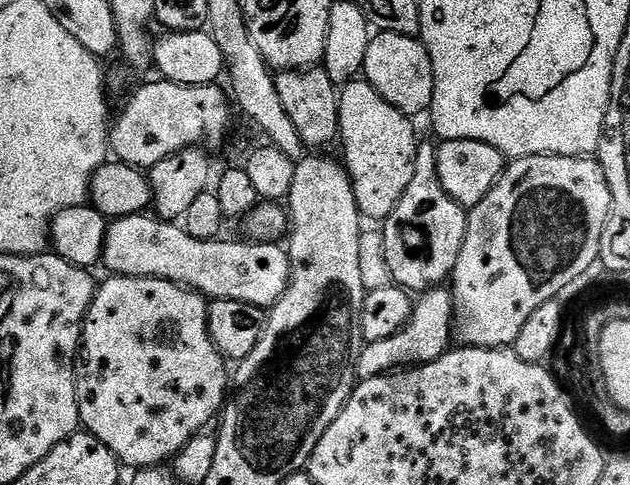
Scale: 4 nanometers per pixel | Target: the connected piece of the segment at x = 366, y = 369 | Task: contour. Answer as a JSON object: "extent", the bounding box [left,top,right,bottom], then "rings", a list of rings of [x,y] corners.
{"extent":[358,289,456,380],"rings":[[[435,289],[432,291],[427,291],[425,294],[421,296],[414,304],[414,316],[410,318],[408,321],[408,325],[400,332],[396,337],[388,337],[388,341],[376,341],[375,343],[365,344],[362,348],[362,356],[358,358],[358,378],[359,380],[363,379],[371,379],[372,377],[376,377],[377,375],[388,375],[399,369],[409,369],[411,367],[421,367],[424,363],[431,363],[432,361],[436,361],[442,355],[445,355],[447,351],[451,350],[452,342],[450,343],[450,335],[452,339],[452,332],[456,327],[456,312],[454,310],[454,301],[451,295],[451,292],[446,289]]]}

